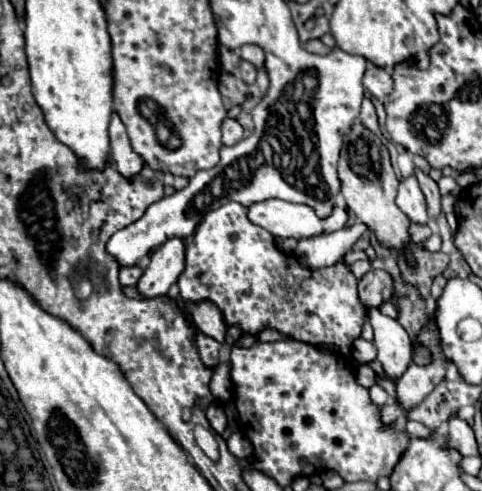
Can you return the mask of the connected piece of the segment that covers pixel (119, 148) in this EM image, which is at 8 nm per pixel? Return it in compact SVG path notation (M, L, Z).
M116 113L112 115L112 123L110 123L110 157L114 161L116 171L126 179L132 179L144 167L142 157L132 151L126 129L122 121L116 117Z

